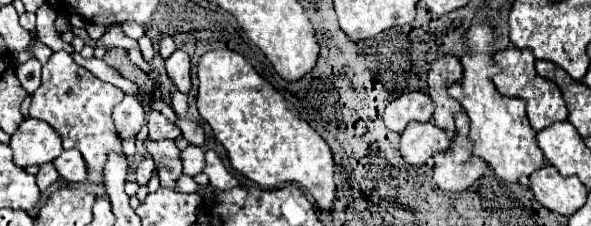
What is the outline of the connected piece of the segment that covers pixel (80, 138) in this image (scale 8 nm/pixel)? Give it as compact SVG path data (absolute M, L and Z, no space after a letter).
M60 50L52 52L48 62L42 66L42 84L32 94L30 118L48 122L60 134L64 148L80 150L88 166L88 180L102 186L106 152L122 148L112 120L112 110L122 98L122 90L98 80L90 70L78 66L68 52Z

